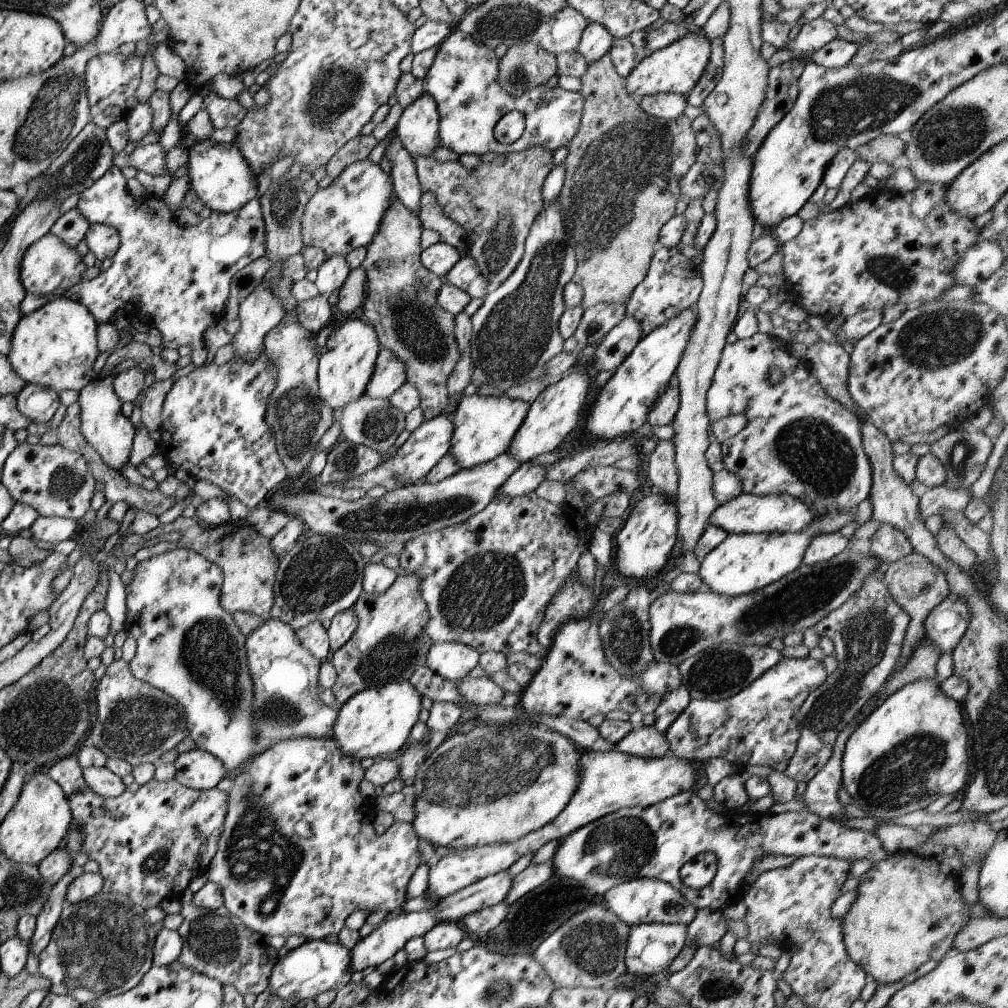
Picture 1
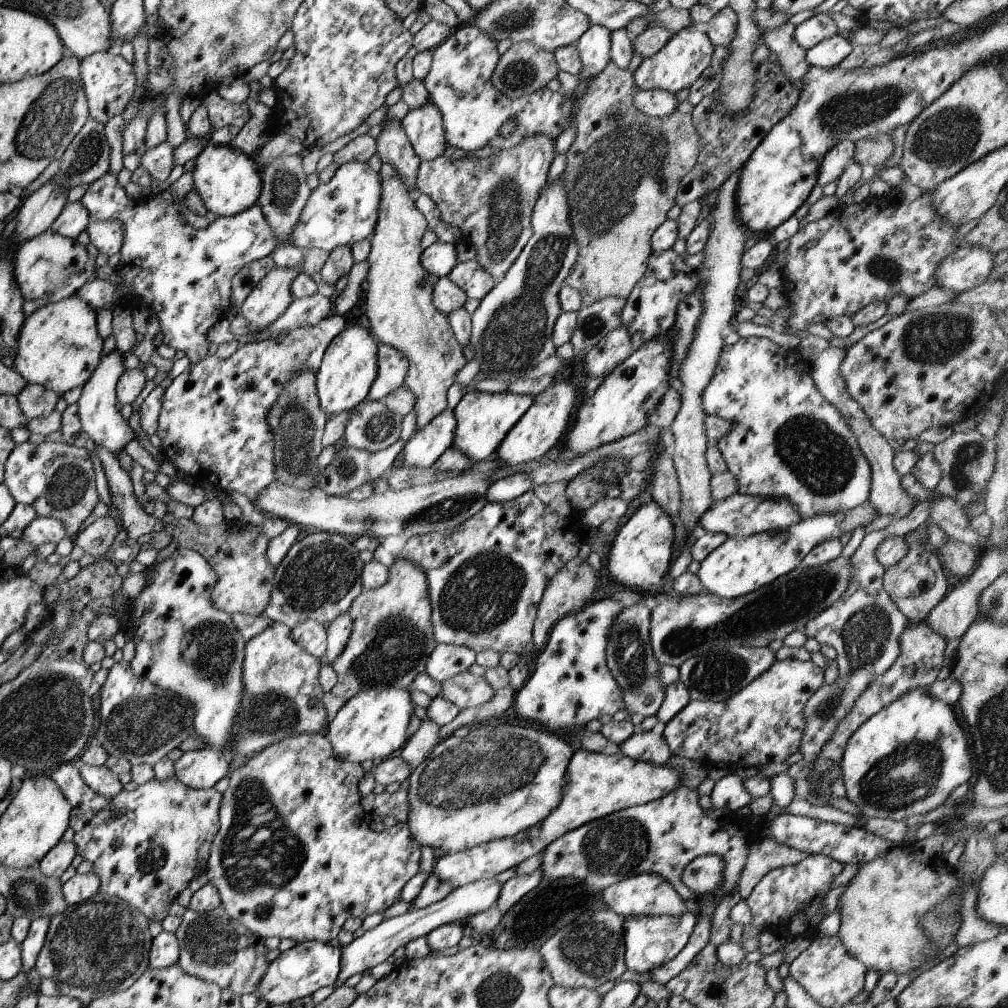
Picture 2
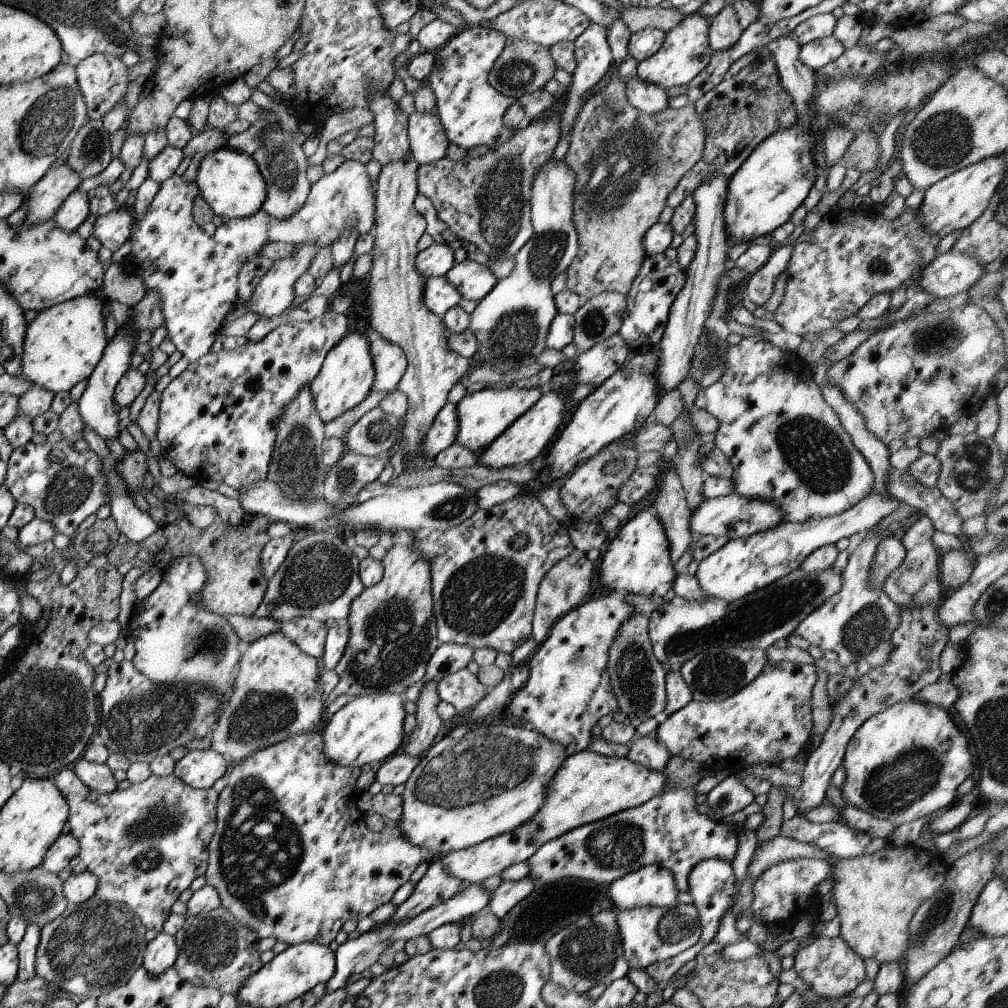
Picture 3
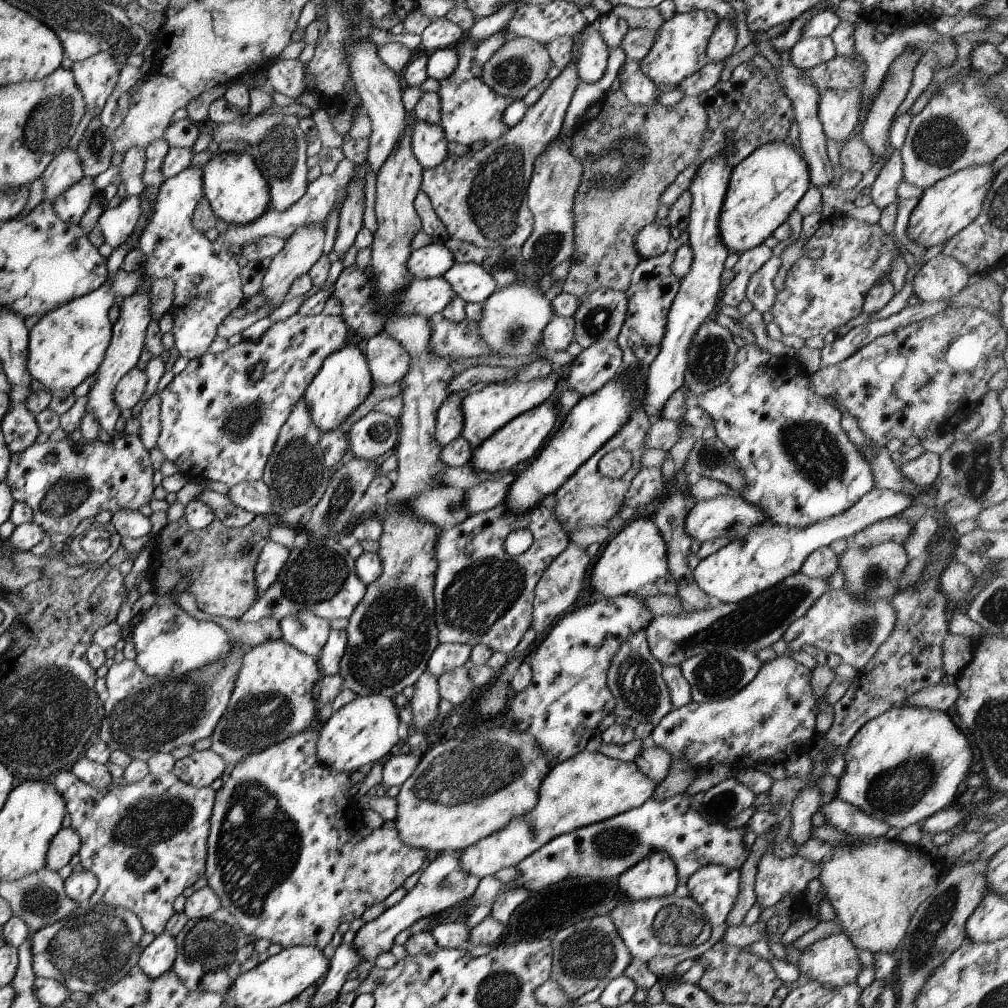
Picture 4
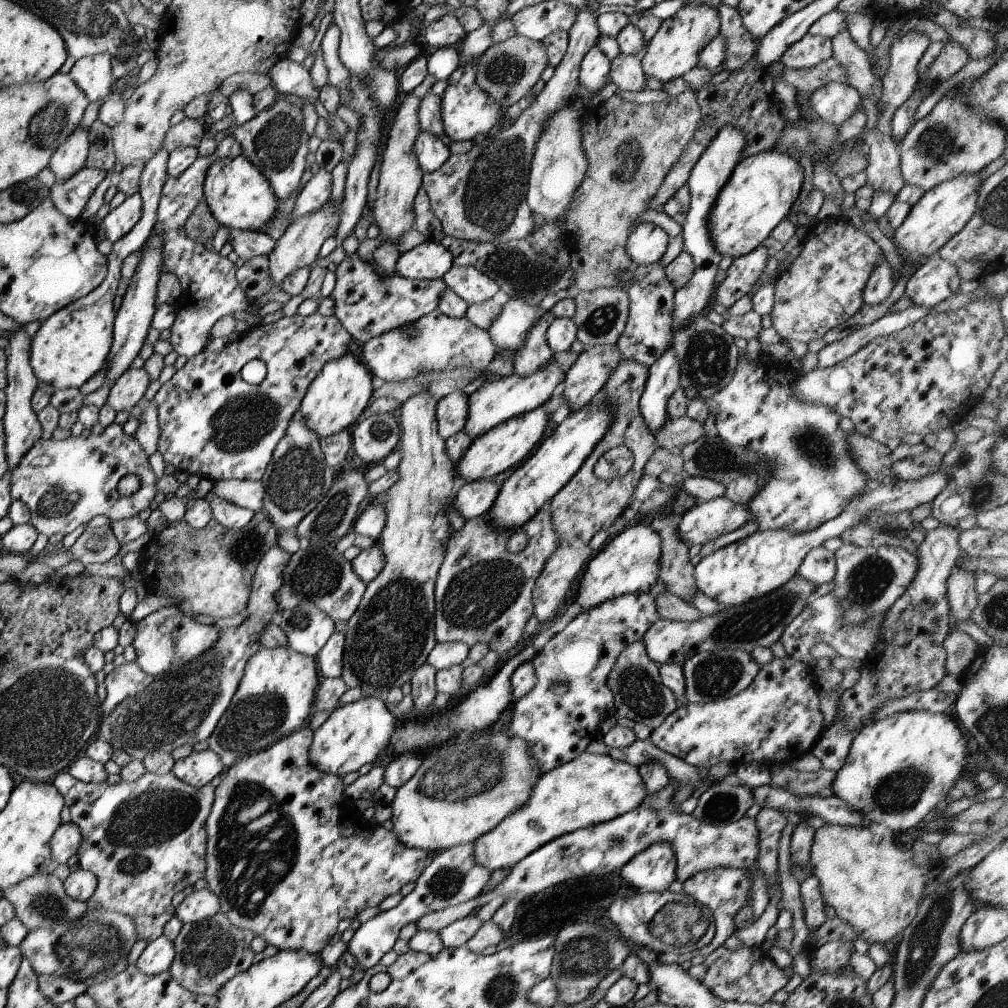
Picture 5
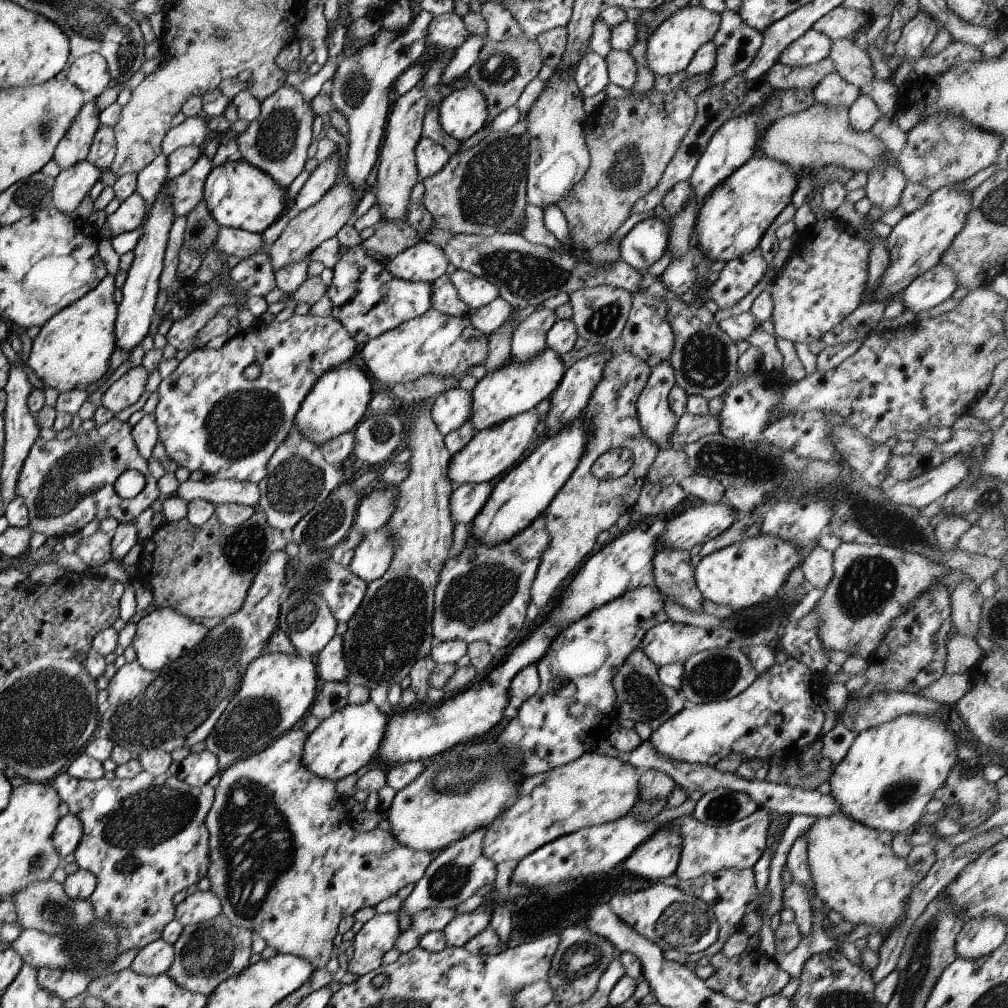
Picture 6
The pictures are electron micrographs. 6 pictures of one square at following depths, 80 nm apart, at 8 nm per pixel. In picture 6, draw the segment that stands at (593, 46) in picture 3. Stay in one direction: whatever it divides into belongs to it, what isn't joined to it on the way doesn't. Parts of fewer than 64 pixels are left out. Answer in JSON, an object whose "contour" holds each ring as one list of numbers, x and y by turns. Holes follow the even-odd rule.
{"contour":[[591,50,585,52,574,69,574,81,581,97,596,95,609,82,605,59]]}

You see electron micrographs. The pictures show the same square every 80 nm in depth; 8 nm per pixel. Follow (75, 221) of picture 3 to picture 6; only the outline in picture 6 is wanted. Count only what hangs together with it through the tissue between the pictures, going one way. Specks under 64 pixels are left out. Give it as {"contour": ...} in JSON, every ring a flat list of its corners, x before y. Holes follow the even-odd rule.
{"contour":[[86,158,61,169,54,178,51,206,62,213,73,211,98,180,101,171]]}

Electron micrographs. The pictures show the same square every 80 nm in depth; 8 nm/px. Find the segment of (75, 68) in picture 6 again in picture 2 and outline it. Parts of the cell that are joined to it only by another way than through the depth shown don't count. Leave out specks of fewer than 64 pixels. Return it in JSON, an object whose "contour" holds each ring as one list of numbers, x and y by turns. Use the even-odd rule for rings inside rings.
{"contour":[[99,51,80,59,78,67,88,116,95,122,104,125,112,116,120,115,136,89,132,63,127,64,121,55,111,55,107,51]]}

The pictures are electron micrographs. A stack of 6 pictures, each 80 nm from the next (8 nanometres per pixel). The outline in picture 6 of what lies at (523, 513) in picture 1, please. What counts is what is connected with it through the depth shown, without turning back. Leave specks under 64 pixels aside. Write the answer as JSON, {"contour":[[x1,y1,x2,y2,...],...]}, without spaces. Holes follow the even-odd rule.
{"contour":[[543,515,535,518,519,534,513,535,508,541,495,546,482,545,471,536,466,539,462,552,455,558,447,558,440,570,434,588,431,630,434,642,459,639,467,643,486,642,492,651,505,648,521,628,525,609,530,601,530,586,538,567,540,556,550,542,545,530]]}

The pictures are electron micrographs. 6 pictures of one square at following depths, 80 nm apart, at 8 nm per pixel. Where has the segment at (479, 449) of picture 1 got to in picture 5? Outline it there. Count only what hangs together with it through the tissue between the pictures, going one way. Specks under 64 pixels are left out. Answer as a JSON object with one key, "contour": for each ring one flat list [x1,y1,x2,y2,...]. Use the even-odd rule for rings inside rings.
{"contour":[[553,357,546,362,545,366,531,374,520,377,514,372,497,380,485,380,473,393,468,395,467,416,464,429,469,438,473,440,480,434,486,433,490,428,515,418,520,414,541,407,551,396,553,388,565,377,565,373,557,367]]}

